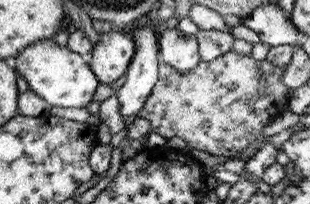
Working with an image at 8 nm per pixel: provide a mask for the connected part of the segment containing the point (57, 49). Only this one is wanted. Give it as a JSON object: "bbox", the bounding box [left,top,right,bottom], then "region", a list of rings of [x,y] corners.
{"bbox":[16,38,99,108],"region":[[[47,38],[29,46],[16,58],[17,71],[29,83],[29,90],[47,101],[51,108],[85,108],[99,88],[99,80],[96,79],[91,65],[85,62],[85,56],[68,50],[68,47],[58,46],[55,38]]]}

